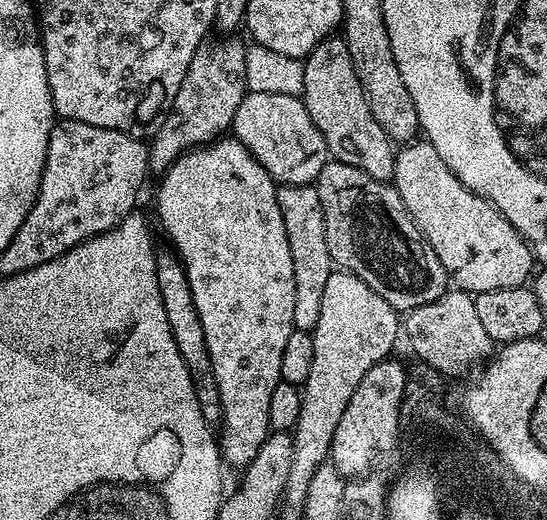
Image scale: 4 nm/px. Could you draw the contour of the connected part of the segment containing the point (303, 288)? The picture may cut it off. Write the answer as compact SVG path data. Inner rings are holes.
M303 183L277 186L278 209L282 209L282 221L286 221L286 237L290 241L290 257L294 257L294 328L298 331L311 331L318 325L318 313L322 313L322 292L326 289L326 281L332 276L334 264L326 245L326 225L322 213L322 201L318 197L315 186Z

